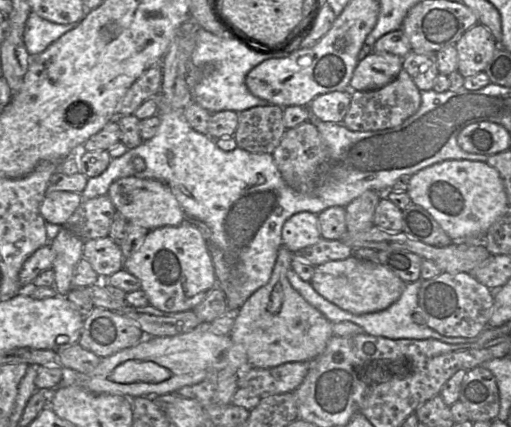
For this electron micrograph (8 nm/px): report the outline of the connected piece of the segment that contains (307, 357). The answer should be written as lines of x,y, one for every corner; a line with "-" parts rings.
280,247
269,281
234,314
229,336
244,347
249,367
272,368
288,362
313,361
333,336
333,323
290,285
287,272
291,268
292,255
286,247

